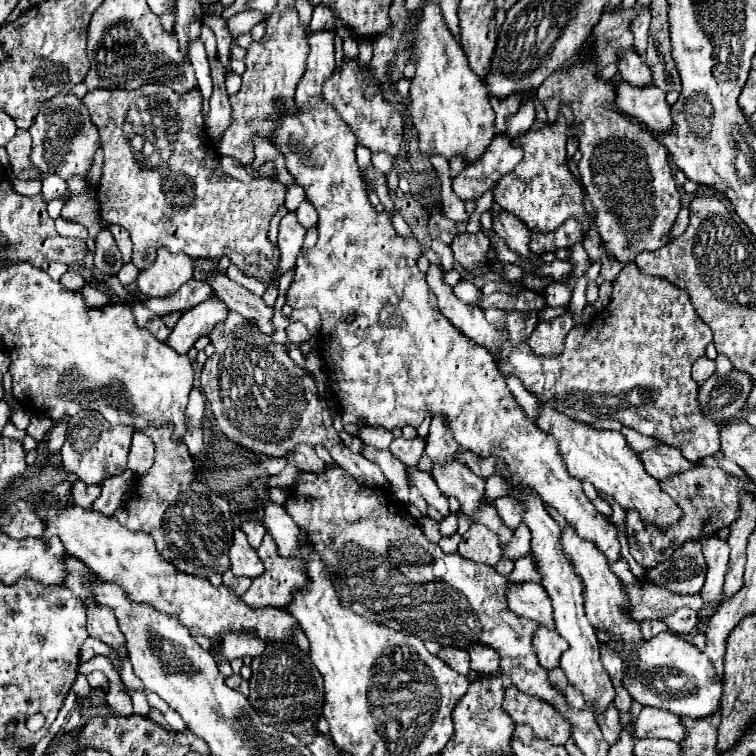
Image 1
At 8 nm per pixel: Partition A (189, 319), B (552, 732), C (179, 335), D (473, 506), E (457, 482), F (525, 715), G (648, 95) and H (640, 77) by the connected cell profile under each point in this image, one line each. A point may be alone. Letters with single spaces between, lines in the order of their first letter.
A C
B F
D E
G
H

